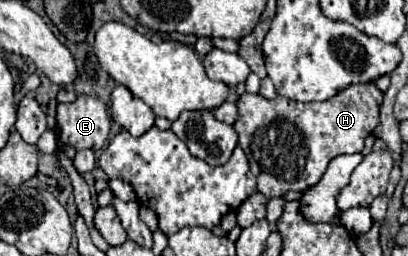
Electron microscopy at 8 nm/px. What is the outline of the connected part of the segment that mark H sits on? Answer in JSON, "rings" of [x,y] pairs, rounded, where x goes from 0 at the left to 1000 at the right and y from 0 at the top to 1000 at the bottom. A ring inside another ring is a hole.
{"rings":[[[917,324],[858,332],[804,395],[784,402],[735,402],[706,379],[676,371],[672,387],[647,387],[642,371],[598,363],[583,379],[583,465],[574,504],[583,520],[583,566],[613,605],[613,668],[623,668],[632,699],[632,746],[652,770],[691,770],[706,746],[750,746],[789,699],[804,660],[804,637],[828,605],[882,598],[892,582],[897,535],[931,480],[931,418],[941,395],[941,363]]]}

